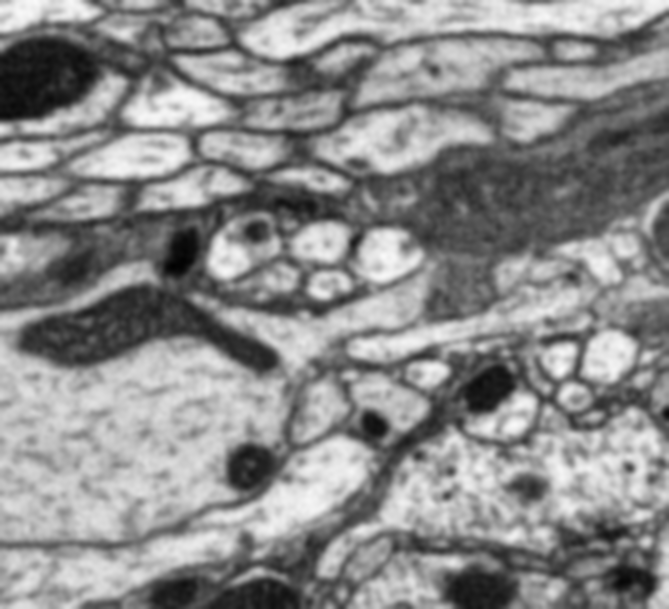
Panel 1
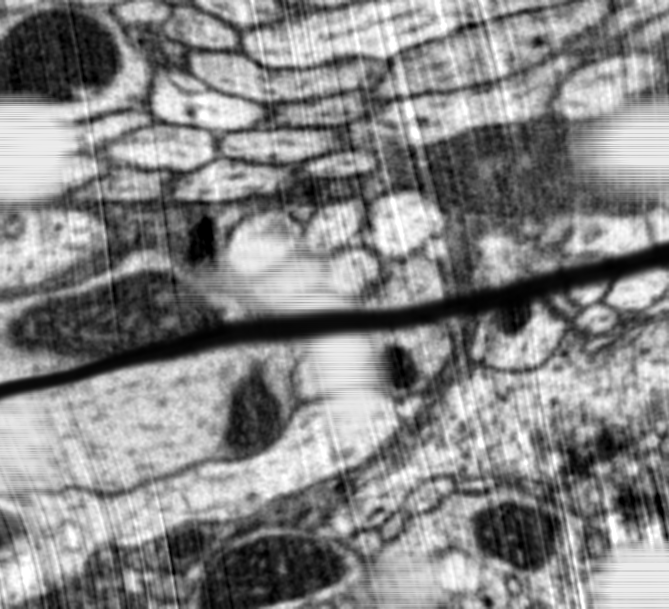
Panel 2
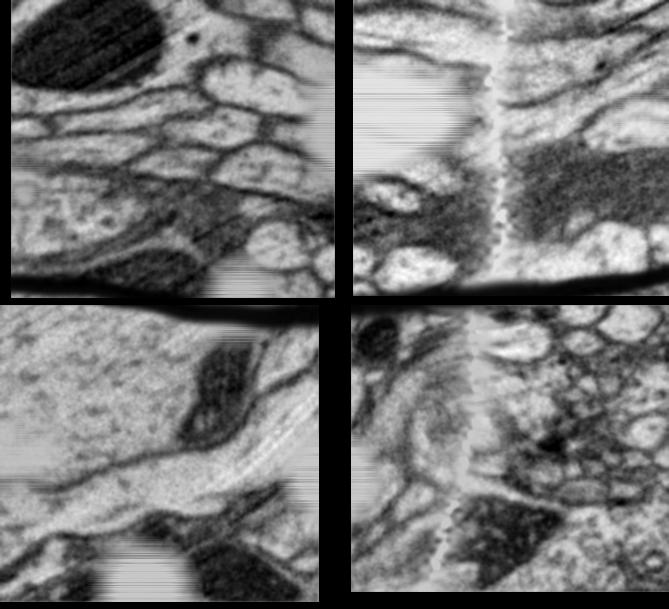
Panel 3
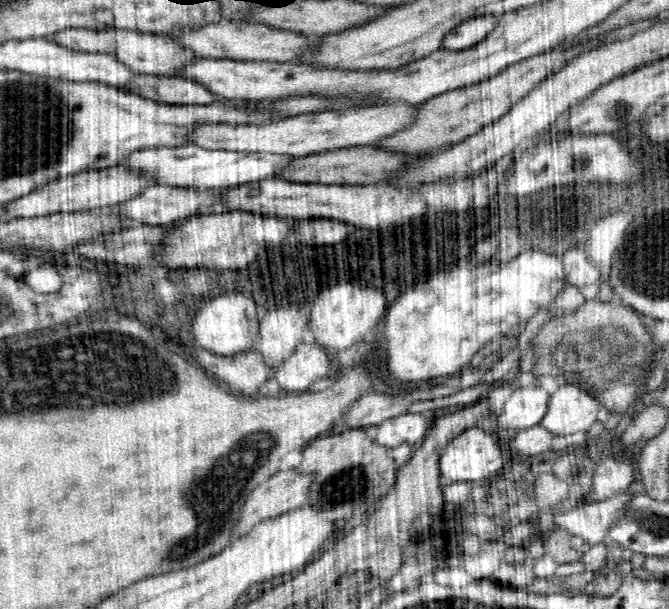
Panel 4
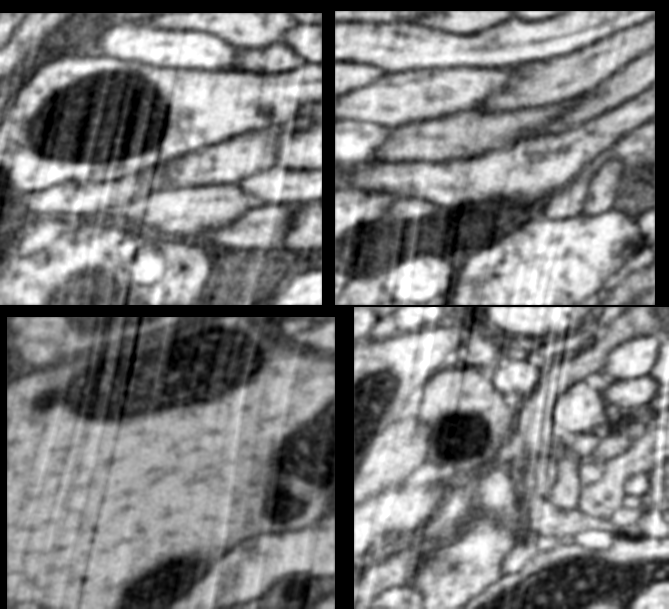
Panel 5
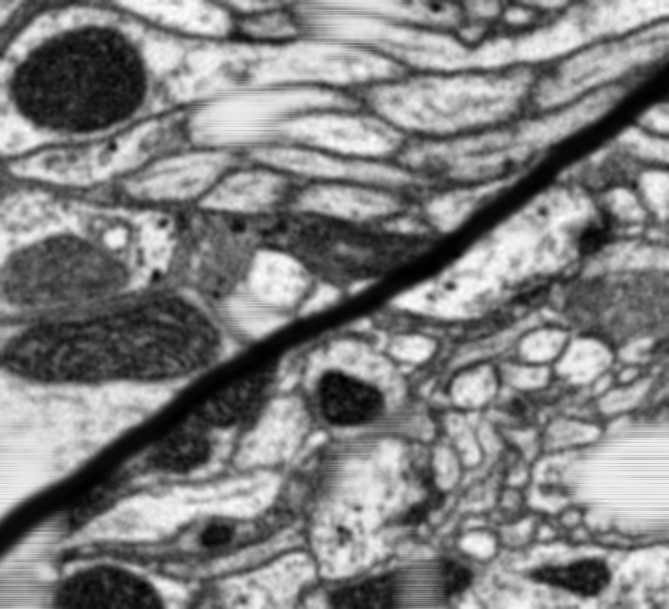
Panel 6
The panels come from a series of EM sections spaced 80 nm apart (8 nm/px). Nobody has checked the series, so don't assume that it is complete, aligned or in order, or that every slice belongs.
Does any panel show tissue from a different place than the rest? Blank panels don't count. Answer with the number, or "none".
none

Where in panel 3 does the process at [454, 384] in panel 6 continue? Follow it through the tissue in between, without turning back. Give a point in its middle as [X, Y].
[515, 334]

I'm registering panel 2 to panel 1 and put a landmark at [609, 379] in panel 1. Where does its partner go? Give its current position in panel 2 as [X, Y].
[644, 301]

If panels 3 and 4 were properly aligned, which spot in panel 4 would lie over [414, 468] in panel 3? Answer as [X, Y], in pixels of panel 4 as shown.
[393, 565]

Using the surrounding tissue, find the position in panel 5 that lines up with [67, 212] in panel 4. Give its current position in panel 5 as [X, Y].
[171, 190]

